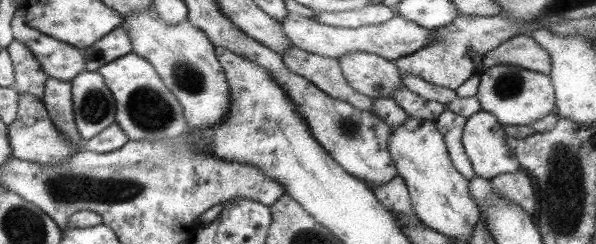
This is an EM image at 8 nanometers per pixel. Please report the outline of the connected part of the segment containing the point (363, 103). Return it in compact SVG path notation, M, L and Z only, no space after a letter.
M294 46L286 47L280 59L287 71L307 79L324 95L350 103L359 110L373 111L372 99L355 92L345 82L337 60L313 55Z

